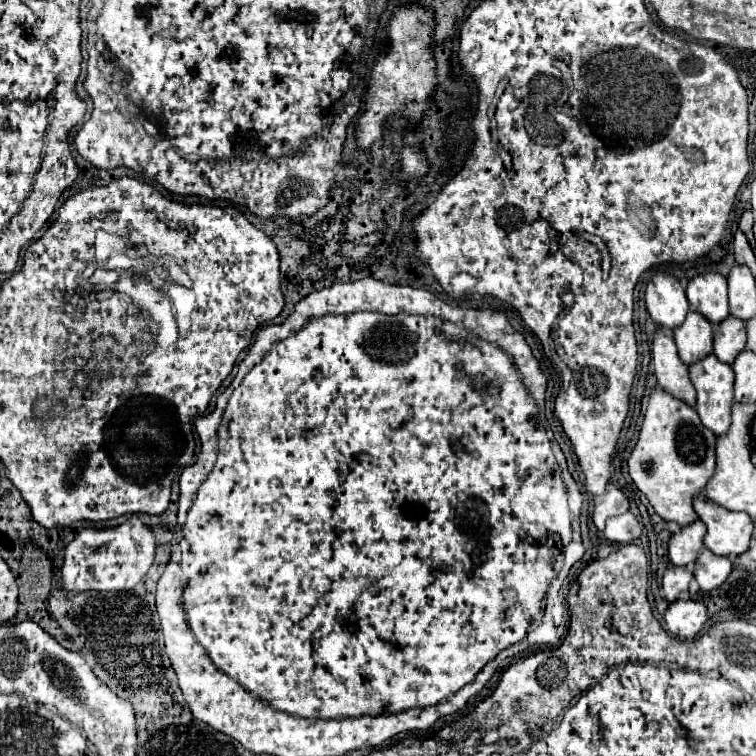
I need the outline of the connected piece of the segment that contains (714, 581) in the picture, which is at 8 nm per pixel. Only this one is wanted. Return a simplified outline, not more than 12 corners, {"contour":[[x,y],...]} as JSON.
{"contour":[[708,549],[694,563],[702,591],[728,579],[732,563]]}

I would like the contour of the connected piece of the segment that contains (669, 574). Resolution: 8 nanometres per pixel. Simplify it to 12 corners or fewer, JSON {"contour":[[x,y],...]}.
{"contour":[[668,567],[662,577],[662,593],[668,603],[688,591],[692,571]]}

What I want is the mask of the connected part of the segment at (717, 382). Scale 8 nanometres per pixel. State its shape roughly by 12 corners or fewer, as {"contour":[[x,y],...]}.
{"contour":[[714,353],[692,363],[696,411],[714,435],[730,427],[734,371]]}

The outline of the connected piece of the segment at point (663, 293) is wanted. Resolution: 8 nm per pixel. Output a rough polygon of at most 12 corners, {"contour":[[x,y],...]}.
{"contour":[[656,273],[646,307],[660,327],[676,329],[690,311],[680,281]]}

